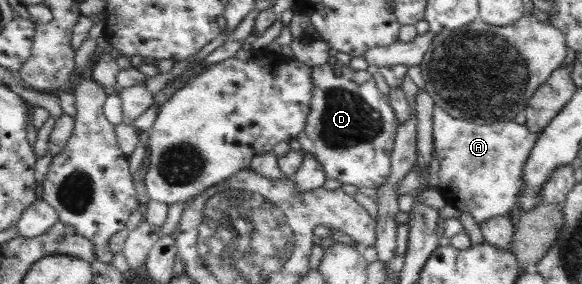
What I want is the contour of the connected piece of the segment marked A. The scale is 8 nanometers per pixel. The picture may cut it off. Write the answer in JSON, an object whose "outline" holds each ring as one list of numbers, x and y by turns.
{"outline":[[435,106,433,135,440,163,438,189,449,205,460,212,466,211,476,223,493,216,513,216,523,186,523,166,536,134,513,121,494,120,491,125,476,125]]}

